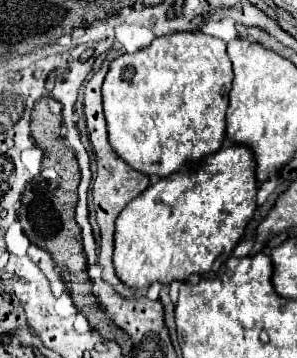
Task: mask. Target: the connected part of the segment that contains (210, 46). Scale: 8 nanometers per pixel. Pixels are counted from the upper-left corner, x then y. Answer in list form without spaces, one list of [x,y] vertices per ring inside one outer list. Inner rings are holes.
[[[203,32],[159,36],[147,48],[115,58],[103,82],[103,110],[111,148],[133,170],[145,176],[167,178],[183,166],[197,168],[209,154],[215,154],[223,146],[225,110],[229,104],[231,82],[233,70],[225,42]]]

